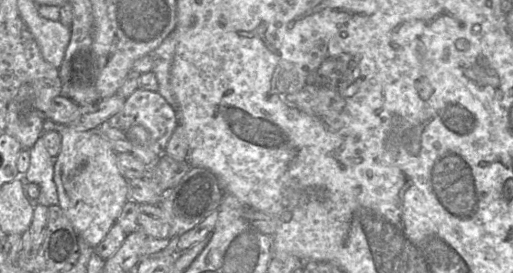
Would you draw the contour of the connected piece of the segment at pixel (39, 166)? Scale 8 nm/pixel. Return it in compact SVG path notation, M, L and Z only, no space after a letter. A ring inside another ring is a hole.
M42 136L35 145L29 149L30 164L27 172L21 175L23 184L31 182L40 188L38 199L31 198L34 205L40 204L45 207L59 206L57 187L53 180L54 162L56 157L52 157L46 150Z

